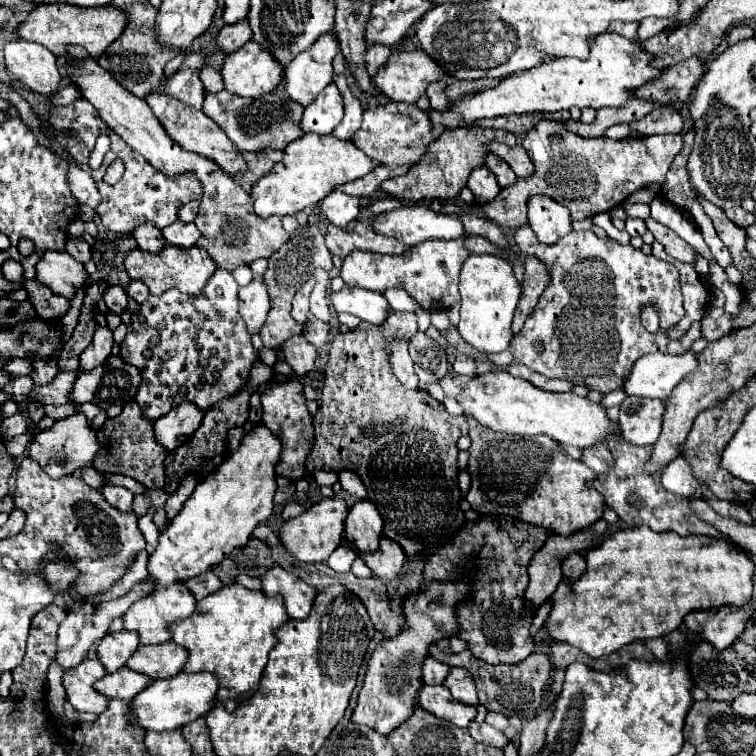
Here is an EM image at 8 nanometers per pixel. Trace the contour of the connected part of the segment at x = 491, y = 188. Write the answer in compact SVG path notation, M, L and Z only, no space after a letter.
M486 166L476 168L476 170L468 176L466 186L472 190L476 202L480 202L480 204L490 202L490 200L498 194L498 190L500 190L500 186L498 186L494 174L490 174Z

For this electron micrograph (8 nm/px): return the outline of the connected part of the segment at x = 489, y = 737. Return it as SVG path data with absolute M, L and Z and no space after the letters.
M474 720L474 722L470 722L468 732L470 732L470 736L472 736L476 742L486 744L486 746L504 748L504 746L508 744L508 738L506 738L500 730L492 728L492 726L490 726L490 724L486 724L486 722L484 722L484 724L478 724L476 720Z

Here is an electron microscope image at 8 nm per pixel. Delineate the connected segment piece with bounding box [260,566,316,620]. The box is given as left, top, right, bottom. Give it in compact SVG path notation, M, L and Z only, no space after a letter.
M272 566L264 576L260 576L260 580L262 580L262 592L266 596L280 594L284 598L284 606L290 618L304 620L310 614L316 596L316 590L312 586L288 574L280 566Z

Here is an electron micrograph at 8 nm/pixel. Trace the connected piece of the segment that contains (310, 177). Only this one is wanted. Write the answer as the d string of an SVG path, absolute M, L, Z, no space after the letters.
M304 134L302 138L290 142L284 148L282 162L276 162L272 172L262 176L252 186L250 196L254 200L254 212L260 218L268 218L274 214L276 216L296 214L308 206L318 204L338 184L346 184L356 178L362 178L374 168L376 168L374 160L368 158L362 150L358 150L350 140L338 140L334 136Z

